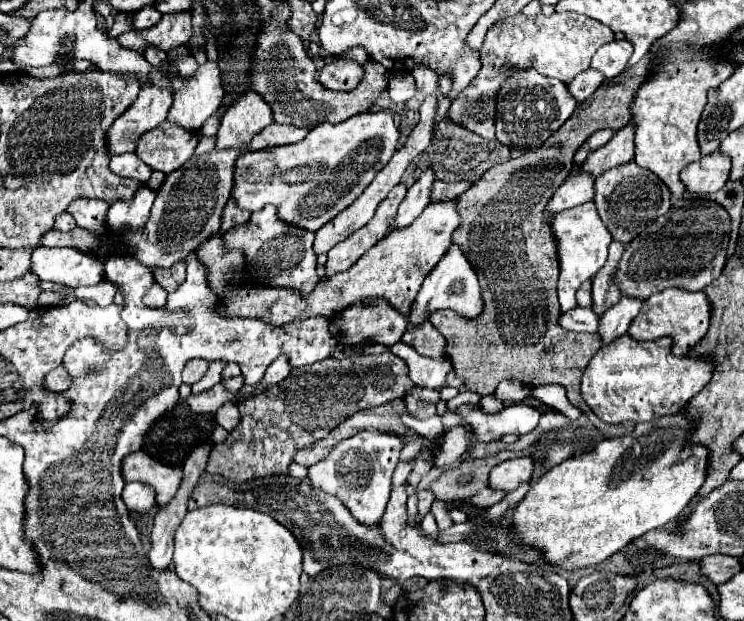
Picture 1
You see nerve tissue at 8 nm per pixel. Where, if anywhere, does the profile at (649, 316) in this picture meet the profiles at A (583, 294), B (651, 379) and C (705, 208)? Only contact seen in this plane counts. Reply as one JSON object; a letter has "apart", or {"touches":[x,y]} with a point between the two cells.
{"A":"apart","B":{"touches":[657,339]},"C":{"touches":[672,288]}}

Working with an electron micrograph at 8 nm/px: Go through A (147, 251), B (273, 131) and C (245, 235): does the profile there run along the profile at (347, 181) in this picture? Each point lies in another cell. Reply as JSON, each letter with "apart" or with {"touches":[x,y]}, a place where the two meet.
{"A":{"touches":[233,174]},"B":{"touches":[277,145]},"C":{"touches":[282,220]}}

